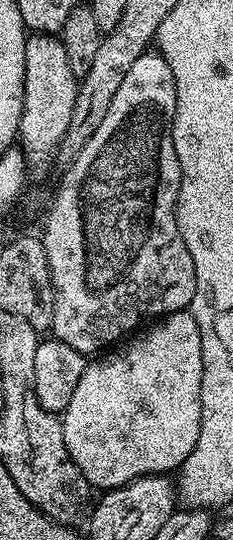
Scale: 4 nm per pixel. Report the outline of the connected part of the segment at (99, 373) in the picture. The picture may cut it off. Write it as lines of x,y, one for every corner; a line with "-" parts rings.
190,309
178,310
166,315
162,320
156,321
154,326
155,330
145,331
140,338
128,337
118,347
120,350
116,354
104,353
102,356
88,361
85,372
81,372
81,381
77,383
77,388
73,392
73,400
69,400
69,408
61,416
65,434
65,448
69,452
73,464
77,464
81,476
85,476
87,485
96,491
115,490
118,486
124,486
138,478
144,478
146,474
170,475
172,473
170,470
178,471
182,467
183,461
189,456
189,452
193,452
193,448
197,448
197,436
201,436
201,376
203,375
201,328
197,328
197,320
191,314

